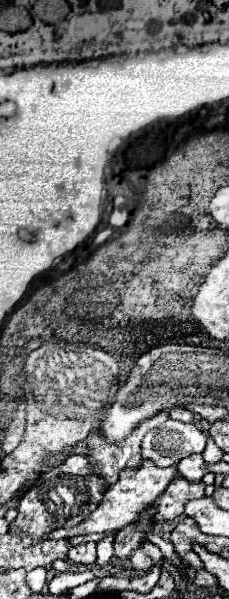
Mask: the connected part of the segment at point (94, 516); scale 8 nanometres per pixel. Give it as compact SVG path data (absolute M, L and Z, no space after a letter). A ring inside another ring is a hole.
M144 461L140 469L124 469L120 471L120 479L110 485L102 497L102 501L98 503L98 509L92 511L82 523L74 525L74 527L64 527L58 531L52 531L50 535L46 535L46 539L70 539L74 535L90 535L90 533L108 533L108 531L118 531L130 523L134 523L138 519L138 515L152 503L156 503L156 499L164 493L164 489L168 487L168 483L176 477L178 469L166 467L160 469L156 467L152 461Z

